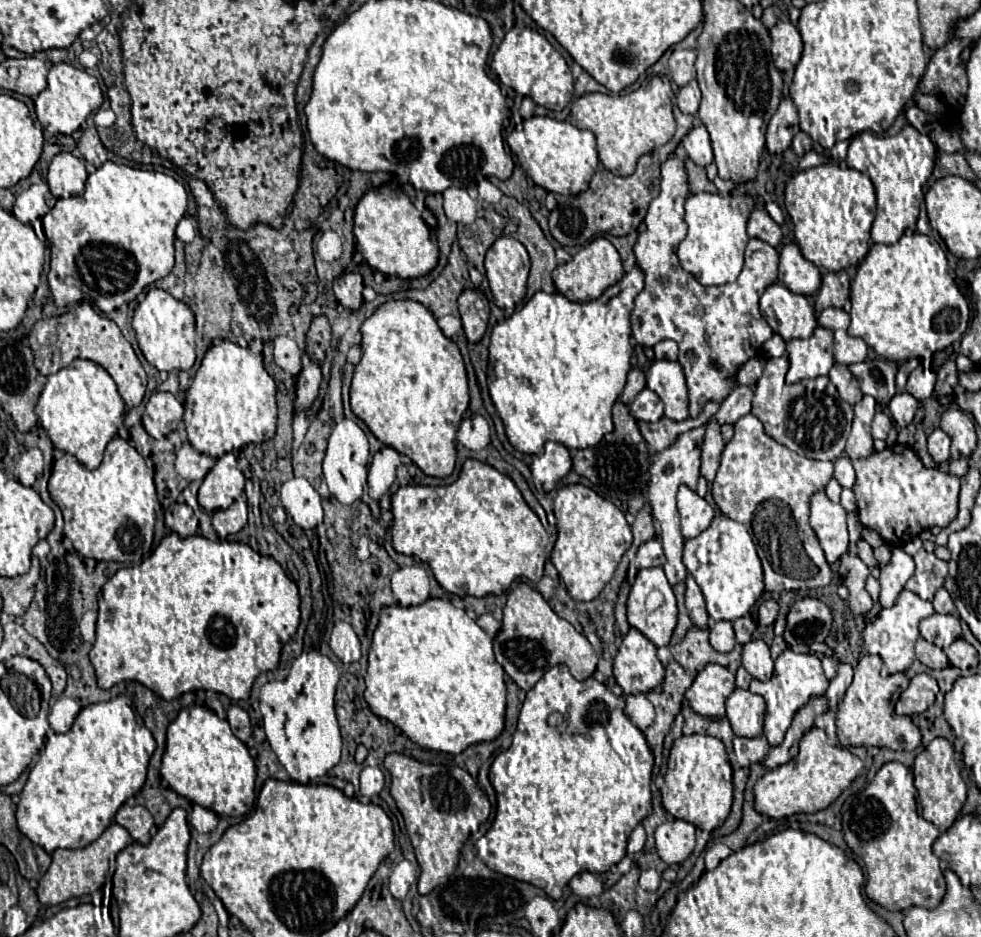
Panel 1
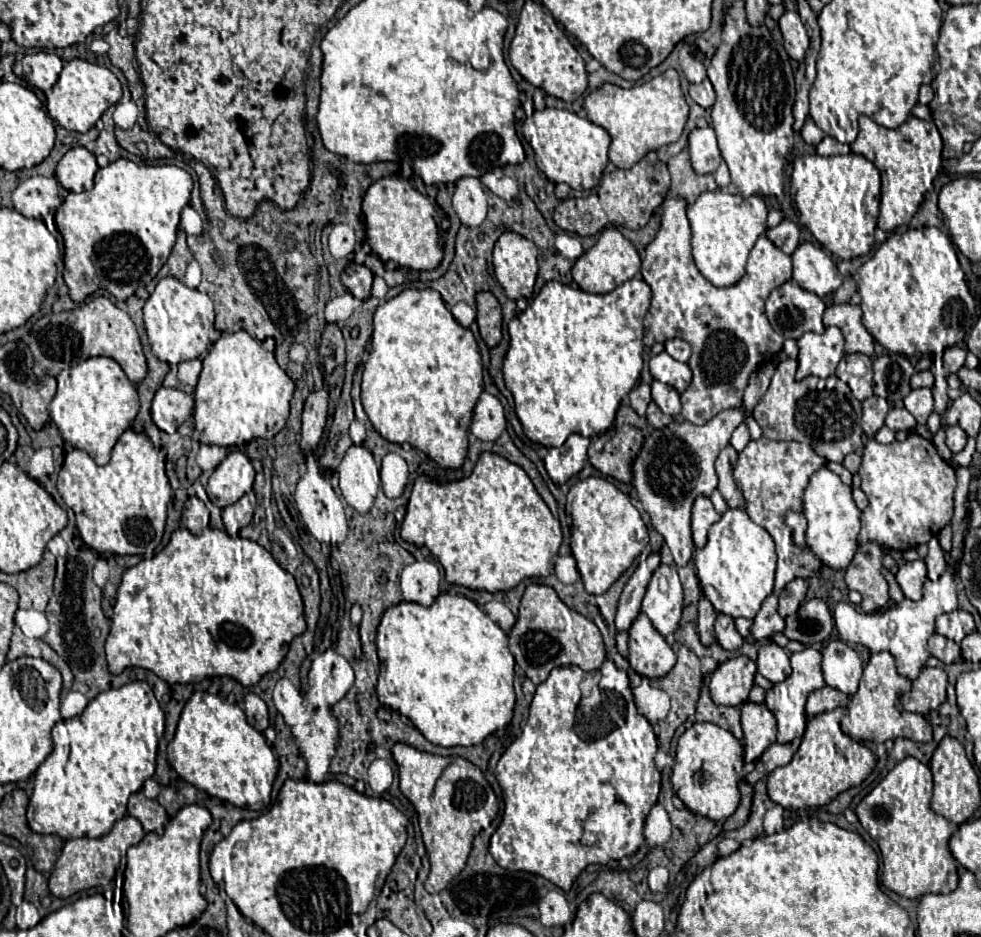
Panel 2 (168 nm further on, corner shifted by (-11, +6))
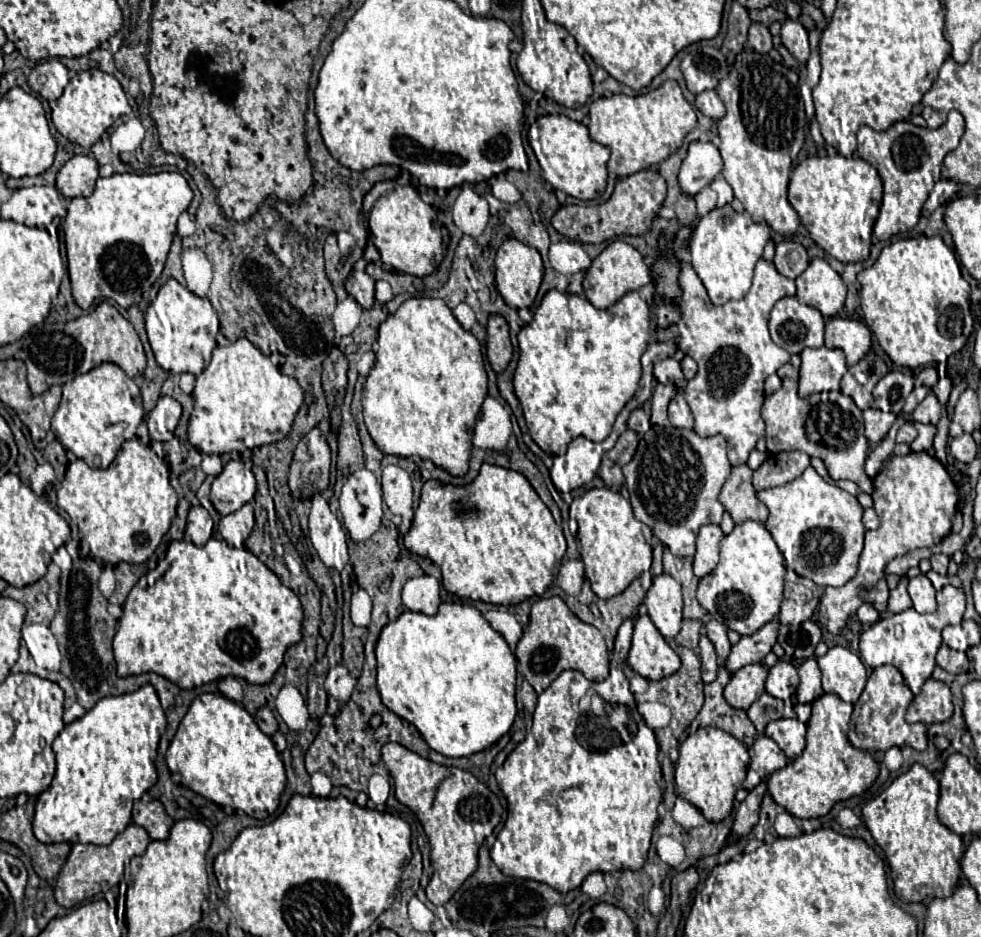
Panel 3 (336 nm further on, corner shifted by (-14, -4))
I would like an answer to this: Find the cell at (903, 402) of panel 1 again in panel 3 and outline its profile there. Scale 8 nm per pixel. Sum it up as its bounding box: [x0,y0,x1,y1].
[912,394,942,424]

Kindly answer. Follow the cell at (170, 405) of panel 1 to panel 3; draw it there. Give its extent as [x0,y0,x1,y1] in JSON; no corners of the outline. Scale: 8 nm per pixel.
[148,396,182,442]

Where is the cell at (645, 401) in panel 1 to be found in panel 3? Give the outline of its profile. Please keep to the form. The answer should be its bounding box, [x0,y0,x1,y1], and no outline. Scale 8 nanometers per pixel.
[668,392,694,428]

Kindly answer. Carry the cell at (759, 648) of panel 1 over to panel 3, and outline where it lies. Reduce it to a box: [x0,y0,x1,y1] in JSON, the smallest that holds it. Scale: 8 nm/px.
[766,660,798,700]

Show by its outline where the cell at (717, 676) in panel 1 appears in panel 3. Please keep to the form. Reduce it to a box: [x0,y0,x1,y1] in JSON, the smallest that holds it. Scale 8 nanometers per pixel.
[724,664,766,710]

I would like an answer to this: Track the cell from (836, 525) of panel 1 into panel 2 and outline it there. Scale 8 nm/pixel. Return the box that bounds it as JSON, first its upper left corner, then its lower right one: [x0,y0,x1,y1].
[803,468,861,570]

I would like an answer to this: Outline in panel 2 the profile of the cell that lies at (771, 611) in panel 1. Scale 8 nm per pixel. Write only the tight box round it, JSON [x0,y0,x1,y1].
[779,578,807,618]

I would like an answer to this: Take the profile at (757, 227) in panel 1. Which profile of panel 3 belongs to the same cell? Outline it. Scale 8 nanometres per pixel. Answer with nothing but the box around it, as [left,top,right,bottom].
[774,238,808,278]

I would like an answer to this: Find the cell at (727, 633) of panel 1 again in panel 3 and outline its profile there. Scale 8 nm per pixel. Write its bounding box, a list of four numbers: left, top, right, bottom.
[706,620,730,660]

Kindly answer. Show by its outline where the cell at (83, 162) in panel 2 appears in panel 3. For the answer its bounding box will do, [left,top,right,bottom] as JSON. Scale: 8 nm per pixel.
[56,156,98,198]

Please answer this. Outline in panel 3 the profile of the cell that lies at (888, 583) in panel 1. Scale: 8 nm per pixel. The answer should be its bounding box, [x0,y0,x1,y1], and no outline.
[908,574,936,614]

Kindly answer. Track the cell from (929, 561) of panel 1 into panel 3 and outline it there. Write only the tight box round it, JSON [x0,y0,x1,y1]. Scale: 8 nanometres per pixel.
[930,554,948,576]

